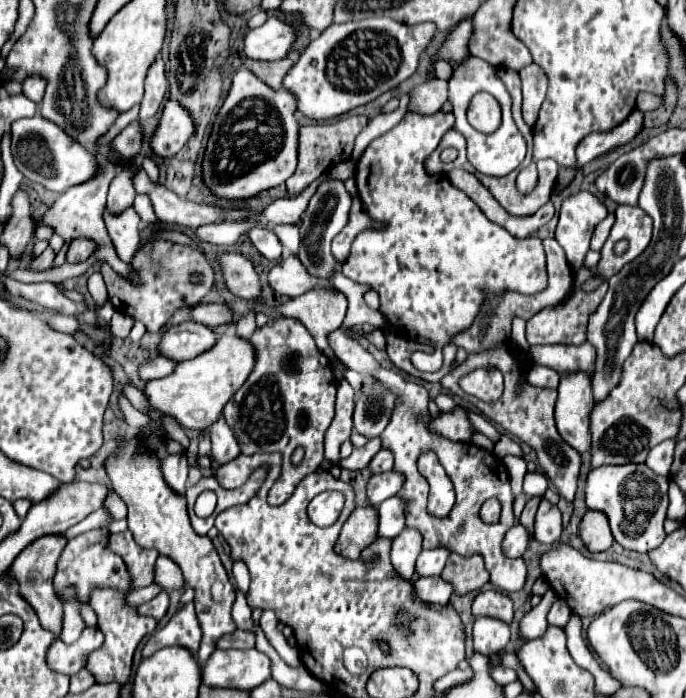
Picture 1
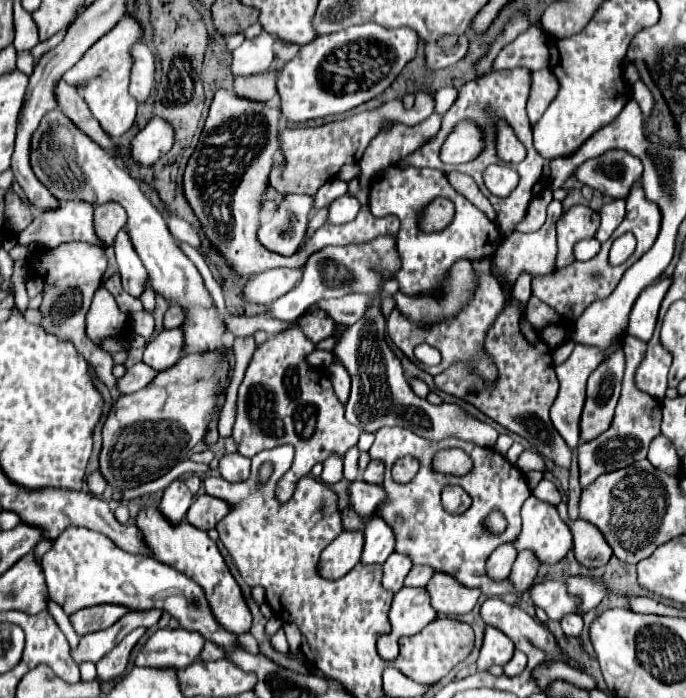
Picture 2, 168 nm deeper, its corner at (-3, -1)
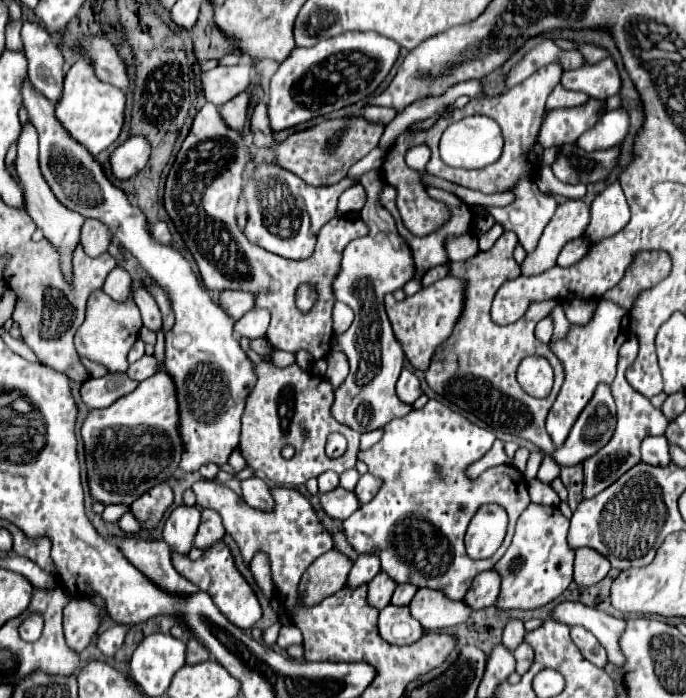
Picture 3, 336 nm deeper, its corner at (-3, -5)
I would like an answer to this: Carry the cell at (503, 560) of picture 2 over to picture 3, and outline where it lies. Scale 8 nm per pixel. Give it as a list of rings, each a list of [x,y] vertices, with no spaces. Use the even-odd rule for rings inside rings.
[[[489,568],[485,572],[481,572],[475,582],[471,584],[471,592],[467,592],[467,598],[465,602],[473,608],[473,610],[479,610],[479,608],[487,608],[491,604],[495,604],[497,596],[499,596],[499,590],[501,590],[501,578],[499,578],[499,572],[495,568]]]

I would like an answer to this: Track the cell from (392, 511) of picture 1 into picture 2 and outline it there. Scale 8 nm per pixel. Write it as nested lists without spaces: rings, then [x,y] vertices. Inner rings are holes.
[[[373,518],[365,526],[365,546],[361,554],[361,564],[383,564],[393,552],[395,536],[393,530],[383,522],[383,518]]]

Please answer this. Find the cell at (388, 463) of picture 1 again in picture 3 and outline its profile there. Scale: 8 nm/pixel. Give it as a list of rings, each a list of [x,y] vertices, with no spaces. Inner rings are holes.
[[[365,474],[365,476],[359,478],[359,482],[355,486],[355,492],[357,492],[357,498],[361,498],[361,504],[367,504],[375,498],[379,488],[381,488],[381,480],[371,476],[371,474]]]

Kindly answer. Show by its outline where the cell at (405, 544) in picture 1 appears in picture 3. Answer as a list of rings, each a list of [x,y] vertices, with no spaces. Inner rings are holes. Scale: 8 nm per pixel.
[[[379,572],[369,582],[369,594],[367,594],[369,604],[383,610],[383,606],[387,606],[391,602],[391,596],[393,596],[395,588],[397,588],[397,582],[387,572]]]

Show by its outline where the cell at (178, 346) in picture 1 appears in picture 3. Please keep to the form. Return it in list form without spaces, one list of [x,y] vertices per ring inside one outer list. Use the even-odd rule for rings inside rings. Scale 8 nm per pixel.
[[[143,356],[141,360],[137,360],[135,364],[129,366],[127,374],[129,374],[131,378],[135,378],[137,382],[141,382],[141,380],[147,380],[147,378],[151,378],[153,374],[157,374],[157,372],[161,370],[161,366],[163,366],[163,364],[161,364],[155,356]]]

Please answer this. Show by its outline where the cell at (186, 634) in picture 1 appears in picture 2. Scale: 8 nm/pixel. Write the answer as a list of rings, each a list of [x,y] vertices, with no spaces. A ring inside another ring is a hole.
[[[183,628],[157,630],[137,654],[135,666],[181,670],[197,660],[203,644],[205,640],[197,632],[189,632]]]

